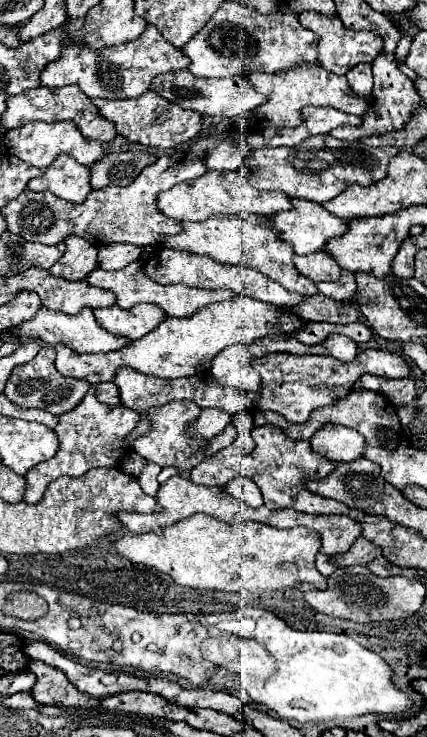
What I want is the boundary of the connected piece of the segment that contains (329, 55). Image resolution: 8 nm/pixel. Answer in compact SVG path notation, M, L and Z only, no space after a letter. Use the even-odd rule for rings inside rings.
M304 11L298 15L298 21L304 29L310 29L318 35L318 61L324 69L336 73L336 75L346 75L352 67L358 63L372 63L378 53L382 51L382 37L376 31L354 31L344 27L338 15L324 15L316 11Z

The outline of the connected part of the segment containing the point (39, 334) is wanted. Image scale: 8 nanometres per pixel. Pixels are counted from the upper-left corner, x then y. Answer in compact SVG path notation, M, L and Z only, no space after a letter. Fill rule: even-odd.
M42 307L30 321L22 323L14 331L18 335L22 335L22 339L40 339L42 343L48 343L48 345L62 343L76 353L108 353L108 351L116 351L116 349L130 345L130 339L120 337L120 335L116 337L110 331L106 331L104 327L100 327L94 319L92 309L88 309L88 307L84 307L78 315L64 315L60 311L48 311Z

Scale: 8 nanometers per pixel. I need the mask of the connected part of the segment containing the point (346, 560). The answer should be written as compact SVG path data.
M360 537L360 539L356 539L356 543L350 547L348 553L336 555L334 559L340 563L340 567L350 567L350 565L368 565L378 555L380 555L378 545L374 545L372 541Z

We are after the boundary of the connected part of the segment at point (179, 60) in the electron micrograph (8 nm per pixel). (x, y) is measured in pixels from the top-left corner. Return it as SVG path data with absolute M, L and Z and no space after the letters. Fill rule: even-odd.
M148 25L148 31L140 35L140 39L132 43L124 43L120 47L106 47L104 51L92 51L88 47L74 47L66 45L62 49L62 57L58 61L48 63L48 67L42 71L42 85L46 87L64 87L64 85L78 85L88 97L102 97L102 99L134 99L150 89L150 83L156 75L176 71L176 69L188 69L190 59L184 57L184 53L176 47L172 47L160 33L156 33L156 27Z

